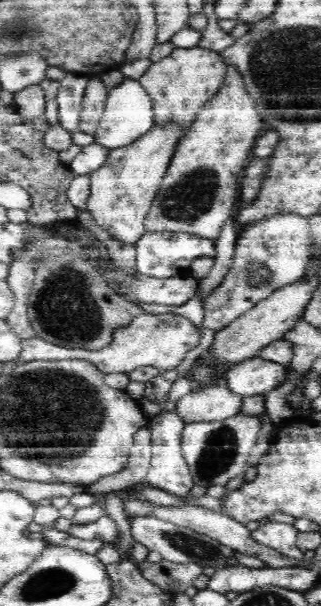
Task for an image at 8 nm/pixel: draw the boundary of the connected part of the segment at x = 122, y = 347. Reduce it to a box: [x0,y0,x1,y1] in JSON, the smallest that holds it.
[19,314,201,373]

